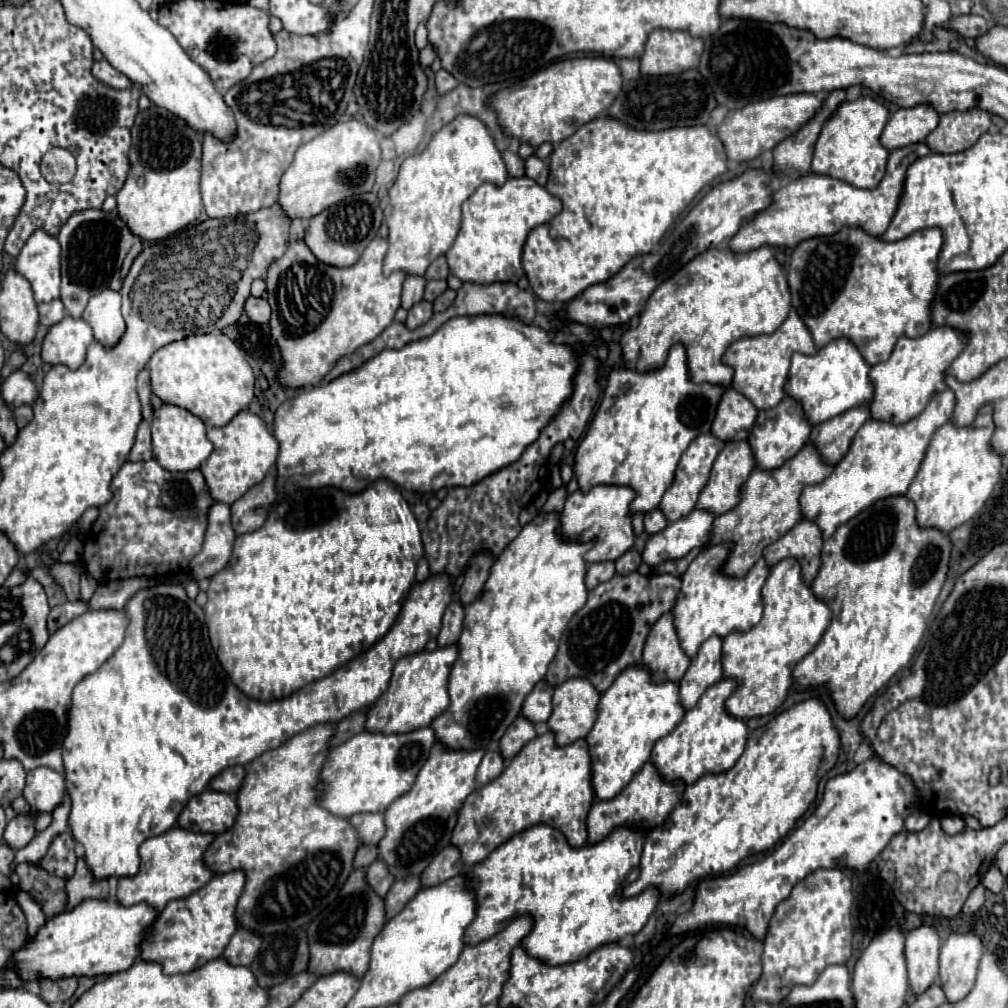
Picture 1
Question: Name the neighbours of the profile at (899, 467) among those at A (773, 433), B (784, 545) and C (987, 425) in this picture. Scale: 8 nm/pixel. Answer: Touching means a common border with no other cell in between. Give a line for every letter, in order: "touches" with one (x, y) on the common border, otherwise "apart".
A: apart
B: touches (817, 525)
C: touches (924, 454)

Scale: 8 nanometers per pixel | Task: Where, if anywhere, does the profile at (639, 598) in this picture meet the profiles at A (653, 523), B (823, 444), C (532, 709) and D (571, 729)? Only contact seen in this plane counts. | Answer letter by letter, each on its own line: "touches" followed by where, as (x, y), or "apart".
A: apart
B: apart
C: touches (548, 683)
D: touches (585, 679)

